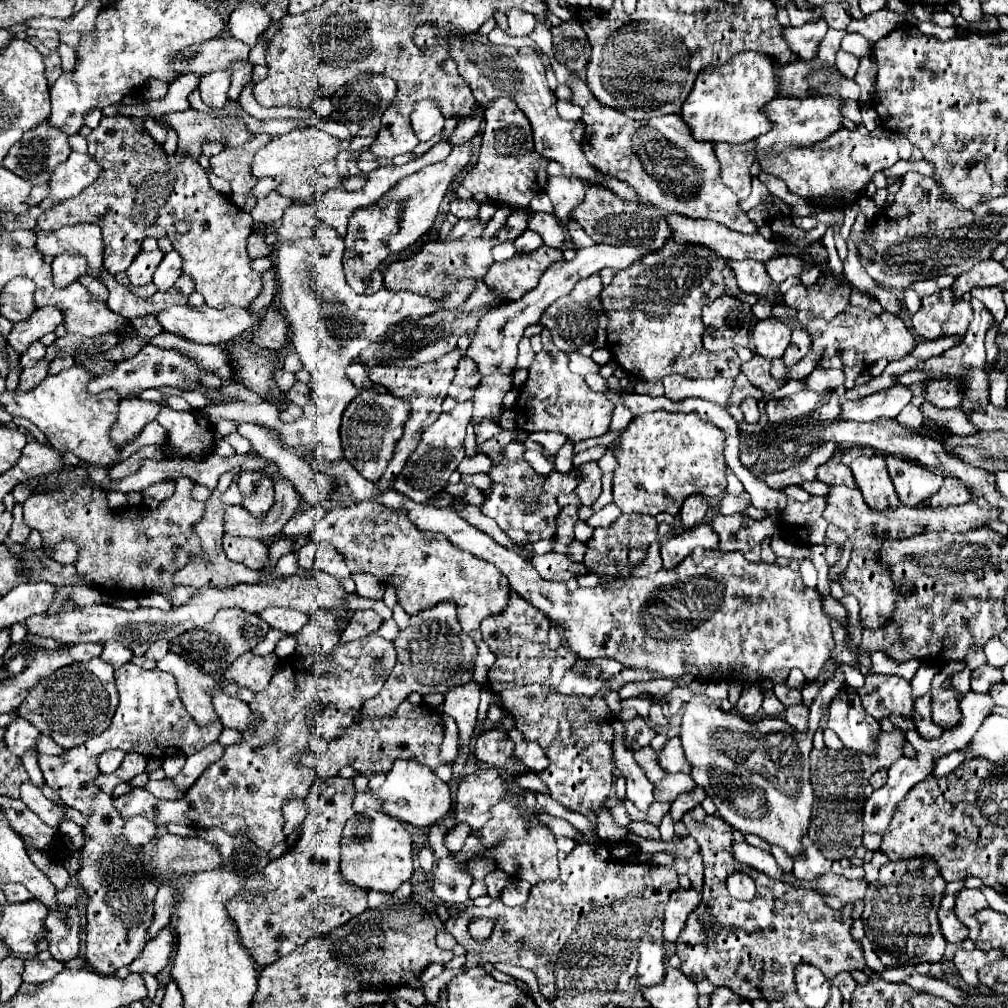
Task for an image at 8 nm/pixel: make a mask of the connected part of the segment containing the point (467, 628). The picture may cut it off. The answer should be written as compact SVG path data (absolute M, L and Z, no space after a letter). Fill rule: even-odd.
M358 502L350 508L336 508L330 510L318 524L312 534L314 542L328 542L336 550L340 550L346 558L346 564L351 574L371 574L377 577L381 583L390 584L396 588L398 604L406 610L408 616L418 616L420 612L432 608L438 602L452 600L458 606L458 622L462 630L474 640L478 646L478 656L474 664L474 676L472 680L478 682L480 686L486 682L488 670L494 666L496 656L490 652L488 644L484 644L482 634L480 634L480 622L492 614L500 614L506 604L508 604L508 592L510 586L506 584L506 576L494 568L494 564L488 564L484 560L478 560L470 556L468 552L462 552L460 548L454 548L444 536L430 536L430 532L418 532L410 520L402 516L402 512L386 512L374 508L372 502Z

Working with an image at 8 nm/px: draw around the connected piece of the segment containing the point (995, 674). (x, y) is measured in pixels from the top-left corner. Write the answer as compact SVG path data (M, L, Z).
M984 664L976 670L972 670L972 676L970 676L970 688L972 692L988 692L990 690L990 684L994 682L1000 682L1002 680L1002 674L998 668L990 666L990 664Z

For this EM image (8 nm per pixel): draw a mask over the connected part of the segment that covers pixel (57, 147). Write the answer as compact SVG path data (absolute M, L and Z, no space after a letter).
M44 122L26 132L20 142L10 148L2 164L16 176L38 186L48 182L46 176L50 176L50 172L54 172L54 168L62 164L68 154L68 136Z

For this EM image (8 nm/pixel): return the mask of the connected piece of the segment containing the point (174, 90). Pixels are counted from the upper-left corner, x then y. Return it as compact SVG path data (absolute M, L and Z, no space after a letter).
M194 74L180 76L170 84L168 94L162 100L144 100L142 104L146 104L146 108L152 112L152 116L168 114L168 112L184 112L186 108L190 108L188 94L194 88L198 88L198 82L200 82L200 78Z

